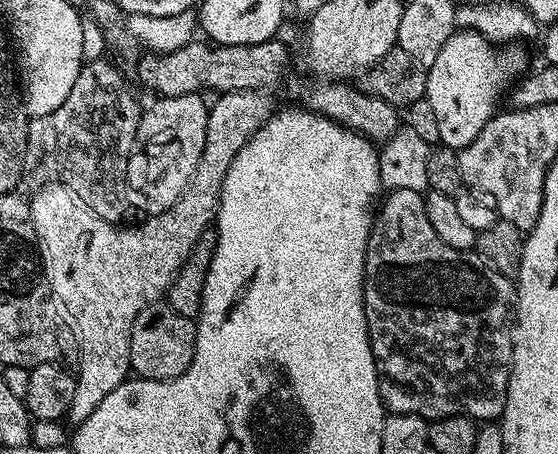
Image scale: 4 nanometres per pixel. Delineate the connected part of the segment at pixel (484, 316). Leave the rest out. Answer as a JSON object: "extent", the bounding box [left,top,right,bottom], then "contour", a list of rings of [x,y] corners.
{"extent":[363,189,517,423],"contour":[[[392,189],[382,198],[377,209],[374,225],[367,240],[365,267],[363,268],[363,306],[365,323],[369,331],[369,343],[373,351],[375,366],[379,372],[379,394],[383,408],[388,414],[404,413],[434,419],[437,417],[470,417],[479,423],[491,423],[502,418],[507,402],[507,384],[511,374],[511,347],[513,344],[513,310],[517,305],[517,289],[512,278],[501,275],[487,264],[478,252],[454,249],[449,243],[437,239],[437,231],[429,224],[425,215],[424,194],[405,189]]]}

